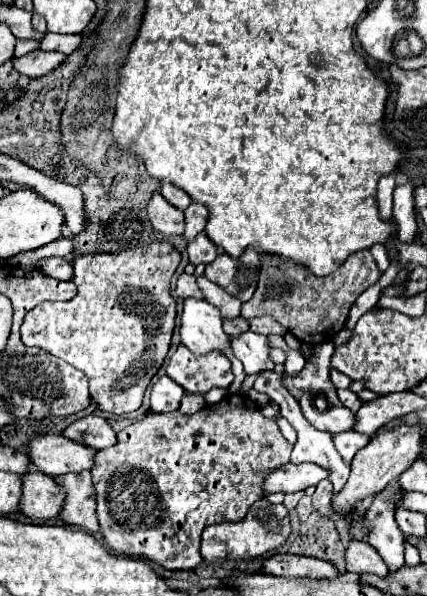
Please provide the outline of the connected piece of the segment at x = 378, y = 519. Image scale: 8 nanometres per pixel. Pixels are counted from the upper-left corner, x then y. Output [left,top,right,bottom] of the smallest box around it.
[365,482,405,572]

